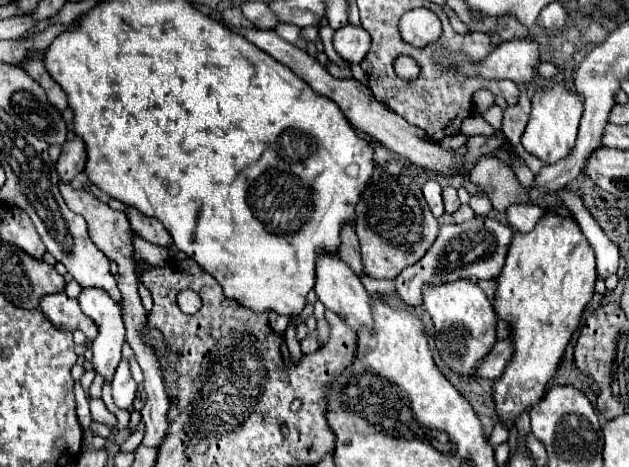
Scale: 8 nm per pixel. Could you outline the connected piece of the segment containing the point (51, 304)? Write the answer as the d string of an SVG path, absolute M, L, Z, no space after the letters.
M65 293L47 295L41 301L41 311L59 329L67 329L67 331L79 329L79 331L85 333L87 341L93 341L95 339L95 333L97 333L95 323L83 315L77 299L71 299Z

